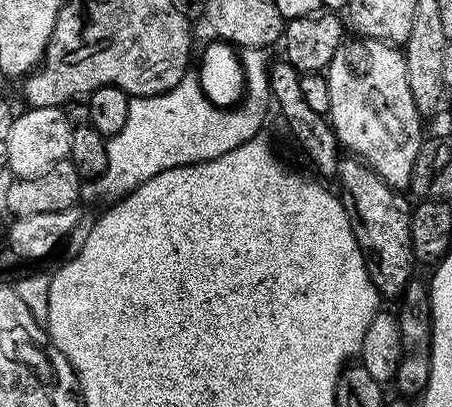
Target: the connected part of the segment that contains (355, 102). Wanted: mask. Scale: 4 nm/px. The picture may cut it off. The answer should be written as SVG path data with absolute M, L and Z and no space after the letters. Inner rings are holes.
M371 39L345 40L326 68L328 75L328 111L326 117L336 130L336 138L345 150L353 149L367 166L392 189L404 191L411 186L415 157L421 145L420 117L422 110L416 106L416 97L410 91L406 59L395 44Z

